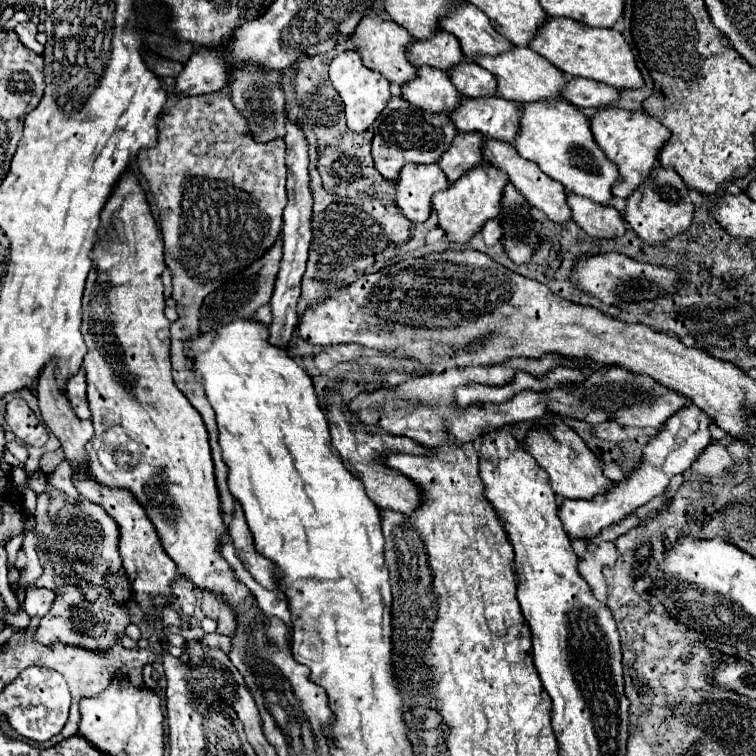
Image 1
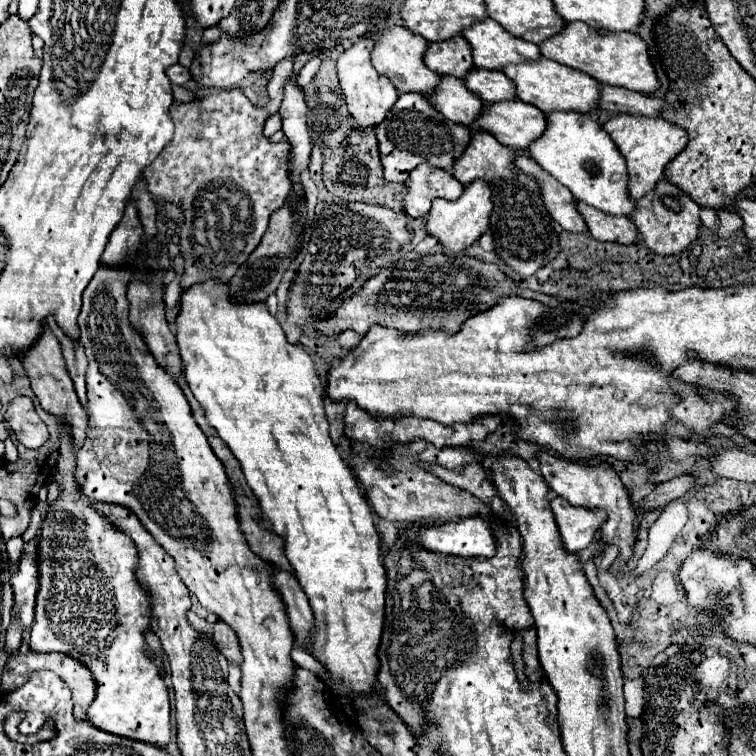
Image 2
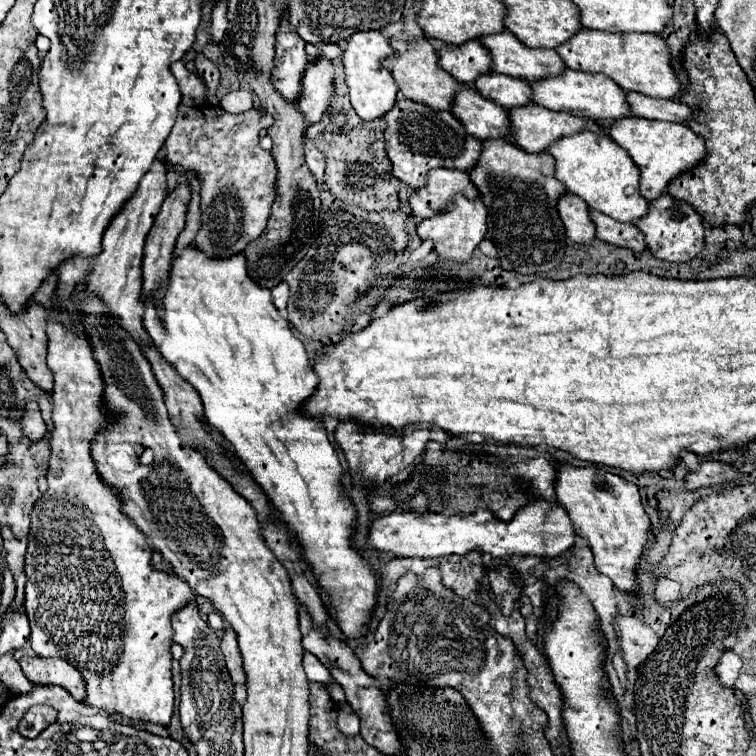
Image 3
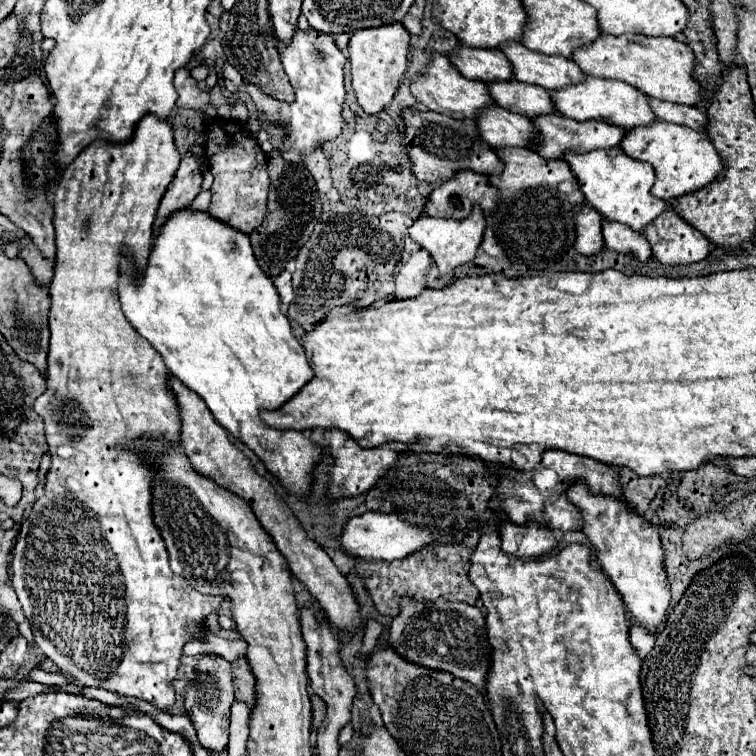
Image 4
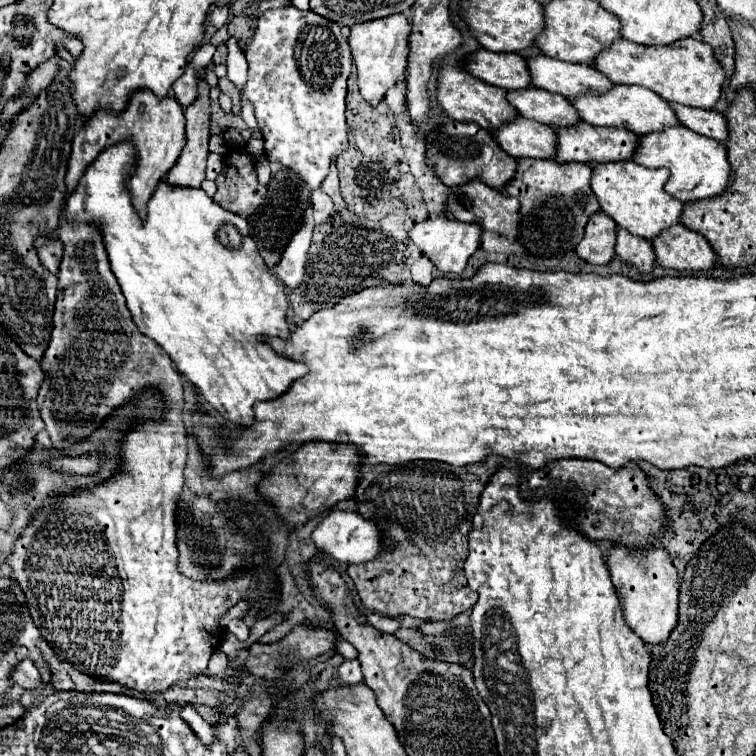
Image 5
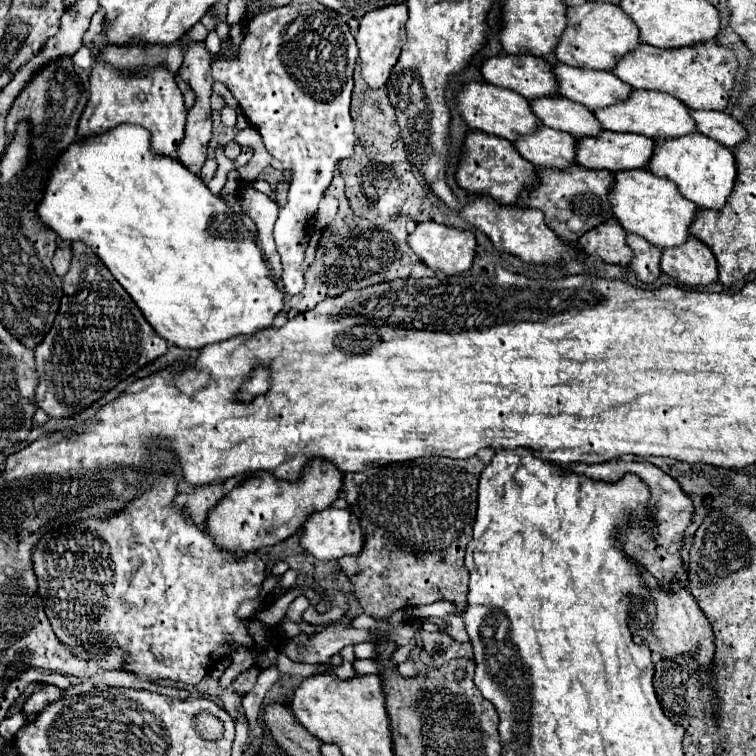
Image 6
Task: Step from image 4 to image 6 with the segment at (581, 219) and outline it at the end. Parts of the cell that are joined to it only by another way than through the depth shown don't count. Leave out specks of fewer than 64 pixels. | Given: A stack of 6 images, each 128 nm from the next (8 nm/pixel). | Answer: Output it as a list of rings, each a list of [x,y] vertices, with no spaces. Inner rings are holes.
[[[616,220],[600,224],[600,228],[592,228],[578,240],[578,246],[586,254],[598,256],[608,264],[628,266],[632,260],[632,248],[626,244],[626,230]]]

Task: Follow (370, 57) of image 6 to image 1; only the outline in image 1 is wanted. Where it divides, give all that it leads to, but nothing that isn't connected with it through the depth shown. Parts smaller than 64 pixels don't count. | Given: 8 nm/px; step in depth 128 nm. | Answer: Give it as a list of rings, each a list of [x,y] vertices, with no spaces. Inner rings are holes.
[[[356,50],[342,52],[332,60],[332,64],[330,64],[330,82],[342,98],[346,122],[348,122],[348,128],[352,132],[368,130],[376,122],[376,118],[382,114],[382,110],[388,106],[390,96],[392,96],[390,94],[390,82],[384,76],[366,68],[362,64],[360,52],[356,52]]]

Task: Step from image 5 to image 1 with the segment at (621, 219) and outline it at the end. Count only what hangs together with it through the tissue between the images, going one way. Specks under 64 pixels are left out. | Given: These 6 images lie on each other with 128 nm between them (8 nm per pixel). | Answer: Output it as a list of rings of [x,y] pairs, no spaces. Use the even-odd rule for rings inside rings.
[[[544,100],[540,104],[524,104],[522,128],[520,128],[520,136],[514,142],[514,148],[518,150],[522,158],[536,162],[542,168],[542,172],[546,172],[552,180],[564,184],[568,192],[586,196],[592,202],[602,204],[602,206],[610,206],[612,186],[618,180],[618,166],[612,160],[608,160],[608,156],[598,148],[594,134],[590,130],[590,120],[580,110],[576,110],[574,104],[566,100]]]

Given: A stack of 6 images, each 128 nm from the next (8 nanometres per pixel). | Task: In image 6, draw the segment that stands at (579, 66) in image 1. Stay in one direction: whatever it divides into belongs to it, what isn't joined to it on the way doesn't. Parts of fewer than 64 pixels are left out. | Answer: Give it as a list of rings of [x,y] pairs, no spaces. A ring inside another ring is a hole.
[[[640,44],[630,52],[614,74],[628,82],[636,90],[658,90],[676,96],[690,110],[726,110],[734,90],[734,76],[738,70],[738,58],[734,50],[722,44],[700,44],[696,48],[674,48],[664,50],[650,44]]]

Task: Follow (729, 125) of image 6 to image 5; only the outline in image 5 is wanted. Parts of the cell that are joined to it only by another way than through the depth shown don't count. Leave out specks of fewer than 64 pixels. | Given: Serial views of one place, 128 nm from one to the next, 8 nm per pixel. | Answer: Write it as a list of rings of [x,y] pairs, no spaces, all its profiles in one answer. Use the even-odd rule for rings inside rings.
[[[672,104],[672,108],[678,114],[678,120],[686,128],[690,128],[702,136],[708,136],[712,140],[728,142],[728,122],[726,122],[724,114],[714,112],[714,110],[690,108],[690,106],[682,106],[682,104]]]

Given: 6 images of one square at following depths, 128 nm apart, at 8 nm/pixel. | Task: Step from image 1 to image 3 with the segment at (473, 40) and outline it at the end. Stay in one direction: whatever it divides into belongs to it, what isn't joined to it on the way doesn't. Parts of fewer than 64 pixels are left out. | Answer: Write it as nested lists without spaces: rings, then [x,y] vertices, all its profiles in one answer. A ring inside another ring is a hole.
[[[508,30],[486,36],[480,42],[492,52],[494,72],[526,82],[538,82],[566,72],[566,64],[556,50],[528,48],[520,44],[520,40],[516,40],[516,36],[512,36]]]

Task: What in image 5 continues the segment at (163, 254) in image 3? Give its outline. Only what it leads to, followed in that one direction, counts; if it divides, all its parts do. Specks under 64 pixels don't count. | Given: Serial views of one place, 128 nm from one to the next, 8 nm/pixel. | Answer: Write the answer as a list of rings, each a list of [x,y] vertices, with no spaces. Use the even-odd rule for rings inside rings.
[[[198,76],[198,98],[184,110],[186,114],[186,146],[180,158],[168,172],[168,184],[200,188],[206,170],[206,158],[210,154],[210,86],[206,76]]]

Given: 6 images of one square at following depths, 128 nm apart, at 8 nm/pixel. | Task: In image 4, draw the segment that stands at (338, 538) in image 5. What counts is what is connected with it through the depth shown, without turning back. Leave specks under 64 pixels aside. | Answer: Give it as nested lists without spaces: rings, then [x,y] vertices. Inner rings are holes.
[[[366,512],[366,514],[354,516],[354,518],[350,518],[346,522],[346,526],[344,526],[342,534],[340,534],[340,544],[350,556],[364,558],[364,560],[386,560],[386,562],[392,562],[392,560],[398,560],[398,558],[406,558],[408,554],[432,544],[438,538],[440,538],[438,534],[414,528],[414,526],[406,524],[404,520],[400,520],[398,516]]]

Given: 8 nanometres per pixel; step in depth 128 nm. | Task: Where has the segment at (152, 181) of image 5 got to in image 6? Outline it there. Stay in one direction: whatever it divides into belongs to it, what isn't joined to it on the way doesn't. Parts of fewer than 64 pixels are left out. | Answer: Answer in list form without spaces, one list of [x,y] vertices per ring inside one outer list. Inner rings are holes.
[[[106,20],[102,22],[102,32],[92,42],[94,68],[90,74],[90,100],[80,118],[78,138],[102,134],[122,122],[140,124],[152,134],[152,150],[158,154],[174,154],[178,144],[184,138],[184,122],[186,108],[182,100],[182,92],[174,80],[174,74],[166,64],[158,66],[140,66],[134,70],[118,70],[108,62],[98,60],[100,50],[110,46],[106,44]]]

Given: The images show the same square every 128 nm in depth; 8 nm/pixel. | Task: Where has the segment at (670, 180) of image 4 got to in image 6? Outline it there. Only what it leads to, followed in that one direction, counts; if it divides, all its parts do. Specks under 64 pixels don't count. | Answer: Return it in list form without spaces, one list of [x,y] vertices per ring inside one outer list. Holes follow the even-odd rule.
[[[700,132],[676,140],[656,142],[648,170],[656,176],[672,180],[682,192],[682,196],[686,196],[700,208],[712,208],[712,210],[720,210],[726,206],[726,200],[736,184],[734,152]]]

